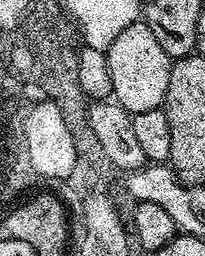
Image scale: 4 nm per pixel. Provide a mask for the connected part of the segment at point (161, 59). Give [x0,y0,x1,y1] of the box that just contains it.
[106,20,173,115]

